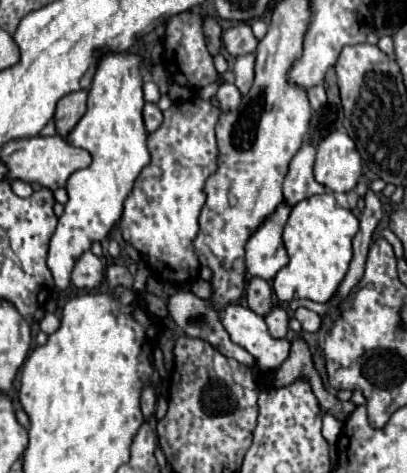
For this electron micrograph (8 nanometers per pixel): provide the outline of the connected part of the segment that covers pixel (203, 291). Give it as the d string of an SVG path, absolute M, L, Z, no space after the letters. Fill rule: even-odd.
M196 280L196 282L190 286L190 290L192 290L198 298L208 298L208 296L212 294L212 286L210 286L210 282L206 282L206 280Z

